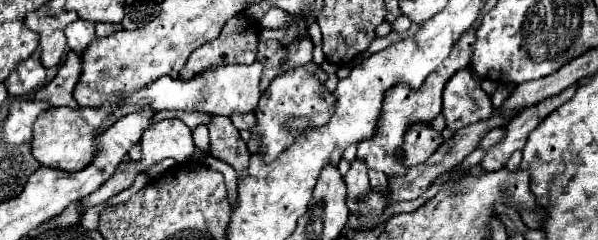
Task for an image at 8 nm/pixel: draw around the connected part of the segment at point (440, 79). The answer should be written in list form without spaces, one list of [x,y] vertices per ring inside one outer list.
[[[480,19],[470,27],[470,31],[466,31],[462,35],[462,39],[458,39],[450,51],[450,55],[446,57],[446,63],[442,63],[442,67],[438,67],[438,71],[430,73],[426,77],[426,83],[422,83],[422,87],[418,91],[406,91],[406,87],[392,87],[390,91],[386,91],[384,95],[384,103],[382,103],[382,115],[378,119],[378,127],[374,131],[374,139],[368,139],[366,143],[358,145],[358,159],[364,159],[368,169],[374,171],[382,171],[388,177],[404,177],[406,175],[406,165],[404,165],[404,155],[402,155],[402,145],[404,145],[404,137],[406,131],[414,125],[414,123],[430,123],[432,119],[436,119],[442,113],[442,89],[446,85],[446,81],[458,71],[470,65],[470,55],[472,55],[472,45],[476,41],[476,29],[480,25]]]

